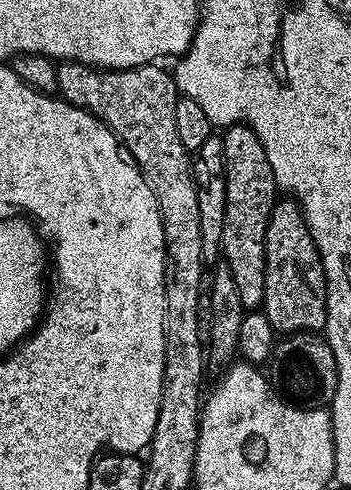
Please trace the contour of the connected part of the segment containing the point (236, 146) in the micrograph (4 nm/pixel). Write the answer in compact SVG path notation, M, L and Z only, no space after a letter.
M235 123L223 131L223 153L225 154L225 216L223 217L223 237L219 244L223 262L231 269L231 277L235 277L235 285L239 289L239 301L243 301L246 309L257 309L265 302L265 238L267 237L267 221L273 212L273 204L279 198L279 188L275 181L275 173L271 169L271 161L267 161L267 149L263 149L263 141L245 123Z

